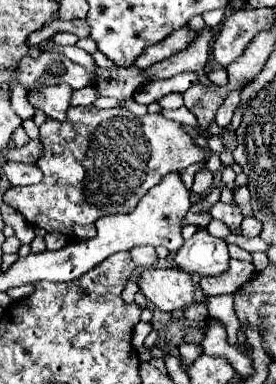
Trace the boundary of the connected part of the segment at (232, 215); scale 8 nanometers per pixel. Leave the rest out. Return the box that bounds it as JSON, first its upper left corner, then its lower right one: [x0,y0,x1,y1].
[210,201,243,233]

